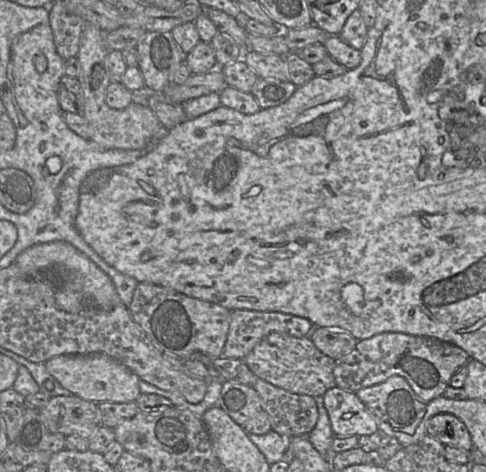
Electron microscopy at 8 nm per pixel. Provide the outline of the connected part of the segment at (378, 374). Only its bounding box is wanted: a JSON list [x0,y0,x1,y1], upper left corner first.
[333,332,470,404]

